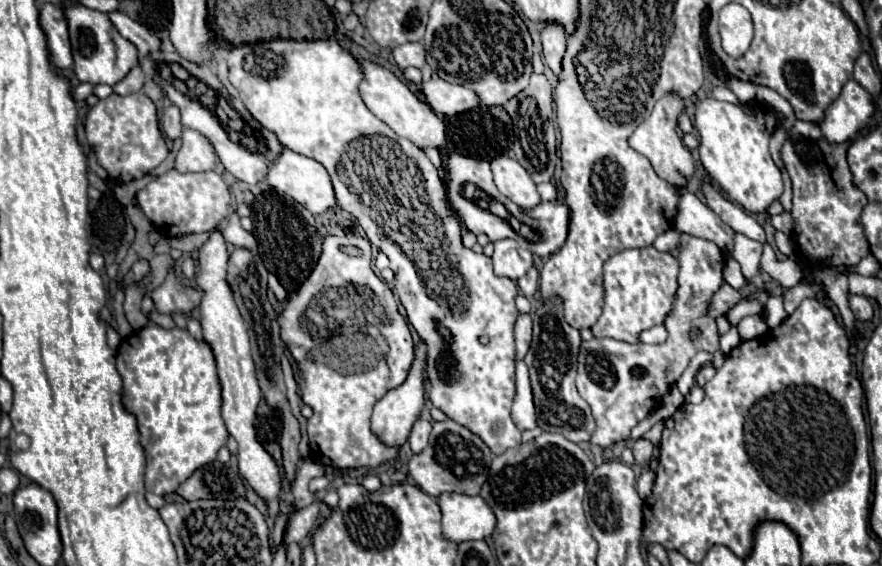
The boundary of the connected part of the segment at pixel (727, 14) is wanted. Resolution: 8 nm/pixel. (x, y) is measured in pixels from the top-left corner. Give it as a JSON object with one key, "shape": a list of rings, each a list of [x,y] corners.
{"shape":[[[730,3],[720,11],[722,47],[730,57],[742,57],[752,43],[752,17],[740,3]]]}

